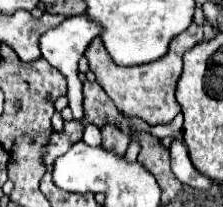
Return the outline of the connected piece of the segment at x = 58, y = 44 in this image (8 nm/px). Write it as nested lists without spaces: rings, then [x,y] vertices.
[[[69,16],[39,38],[41,56],[69,80],[67,96],[83,96],[77,62],[95,36],[99,36],[95,22],[87,20],[87,16]]]

